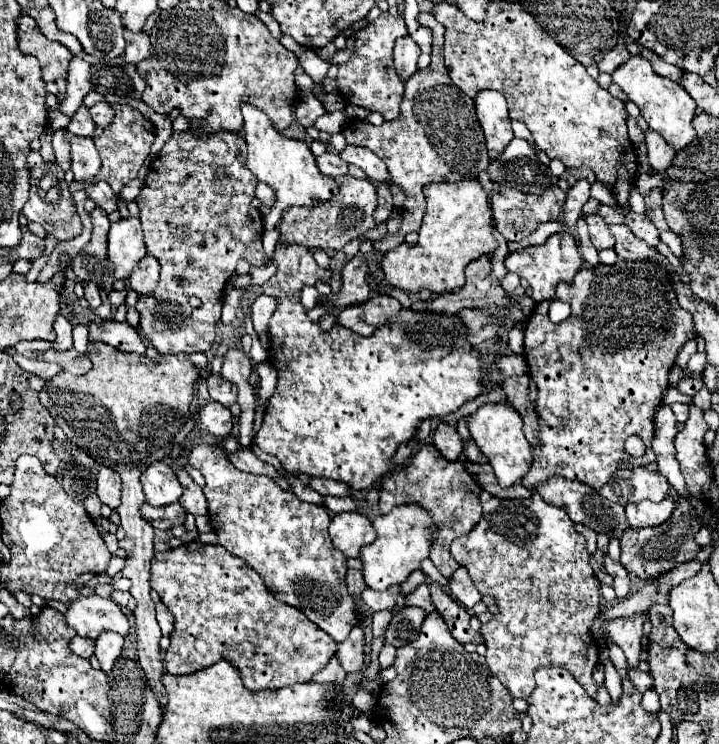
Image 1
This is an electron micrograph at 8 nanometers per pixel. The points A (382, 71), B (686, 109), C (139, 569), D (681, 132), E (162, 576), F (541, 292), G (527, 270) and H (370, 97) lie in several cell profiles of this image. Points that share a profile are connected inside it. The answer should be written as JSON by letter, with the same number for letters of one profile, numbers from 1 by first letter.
{"A":1,"B":2,"C":3,"D":2,"E":4,"F":5,"G":5,"H":1}

